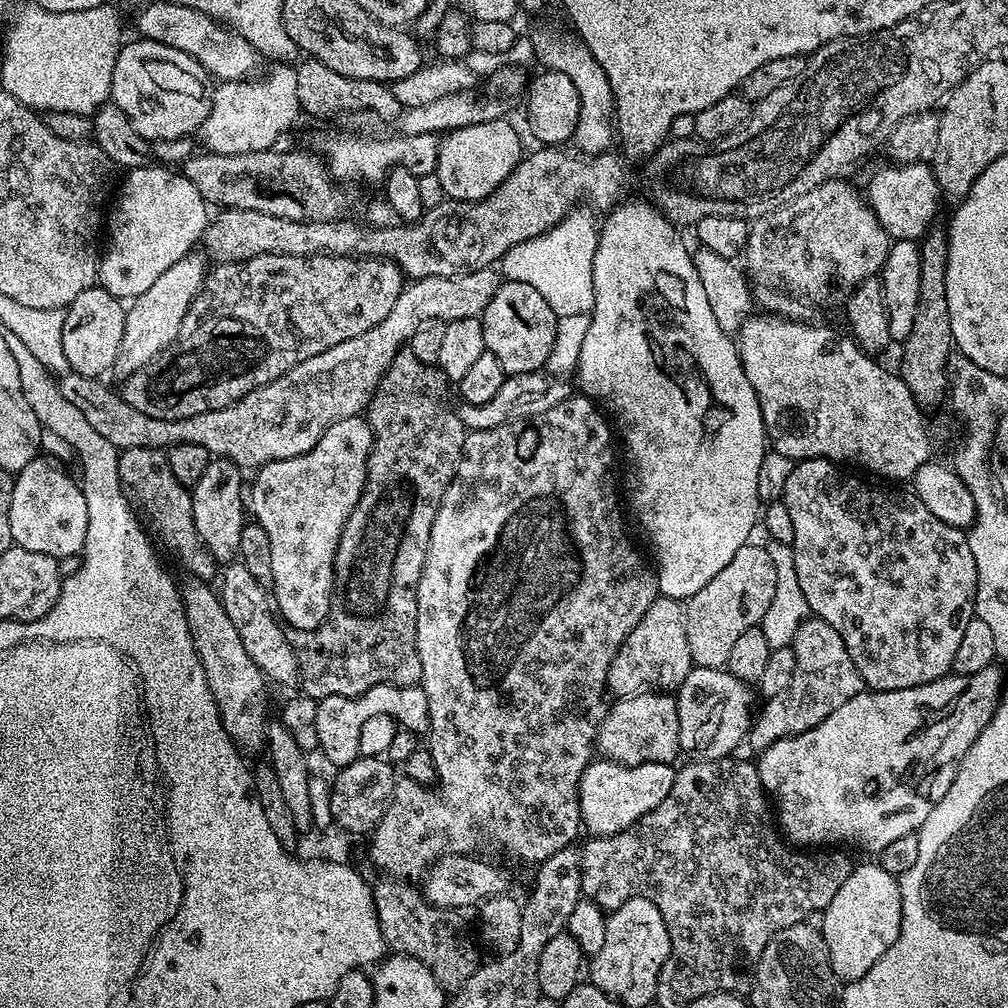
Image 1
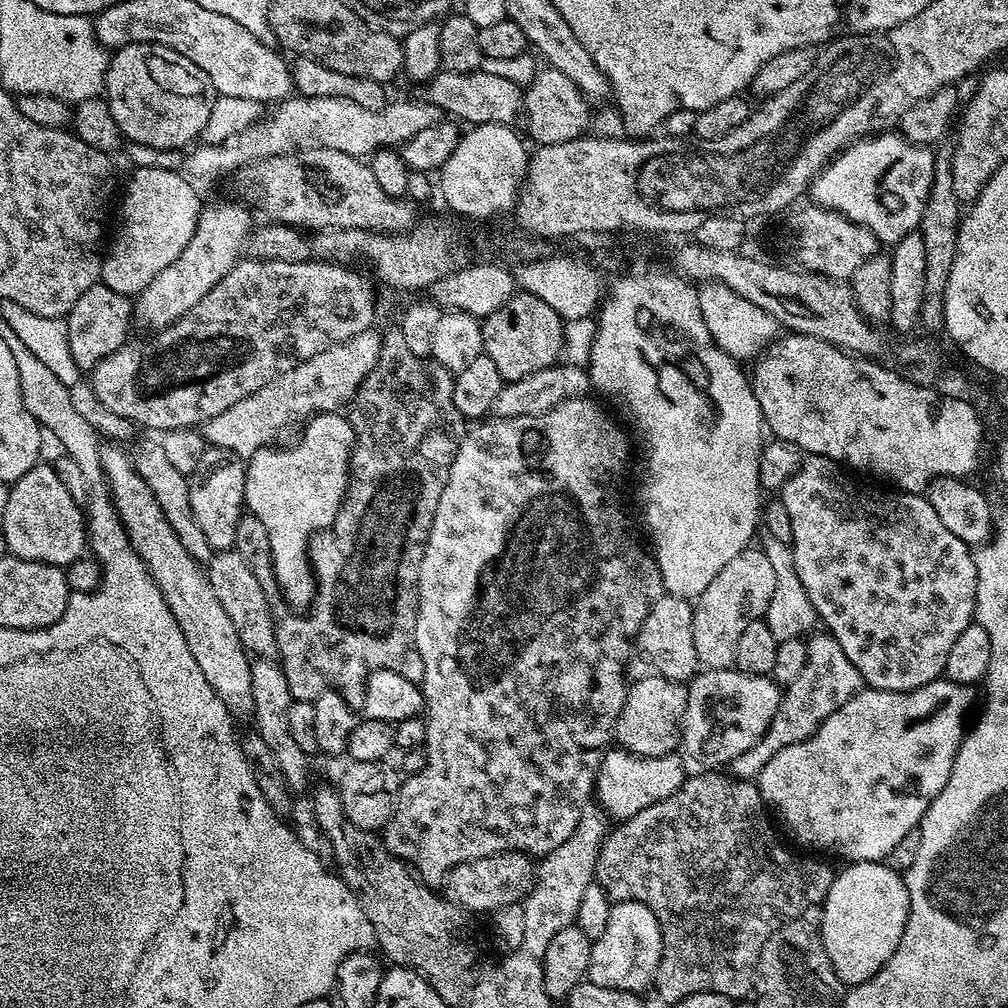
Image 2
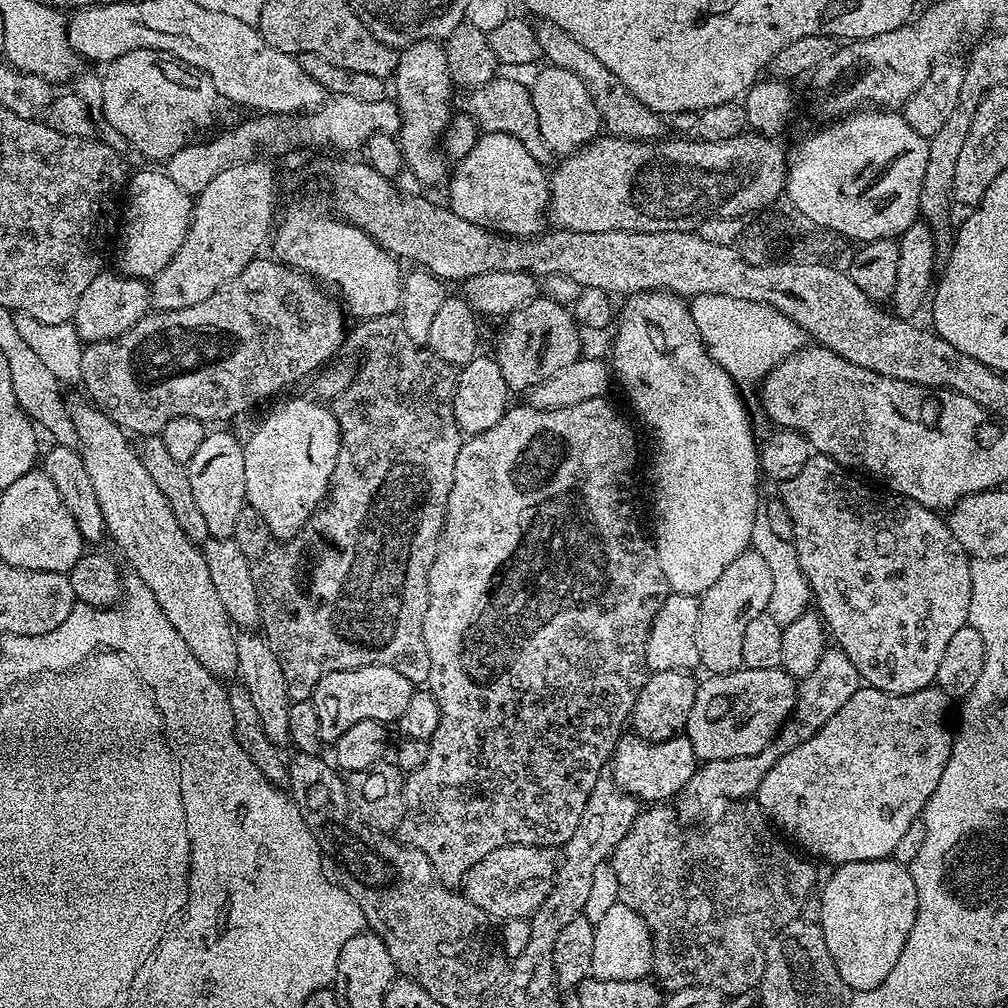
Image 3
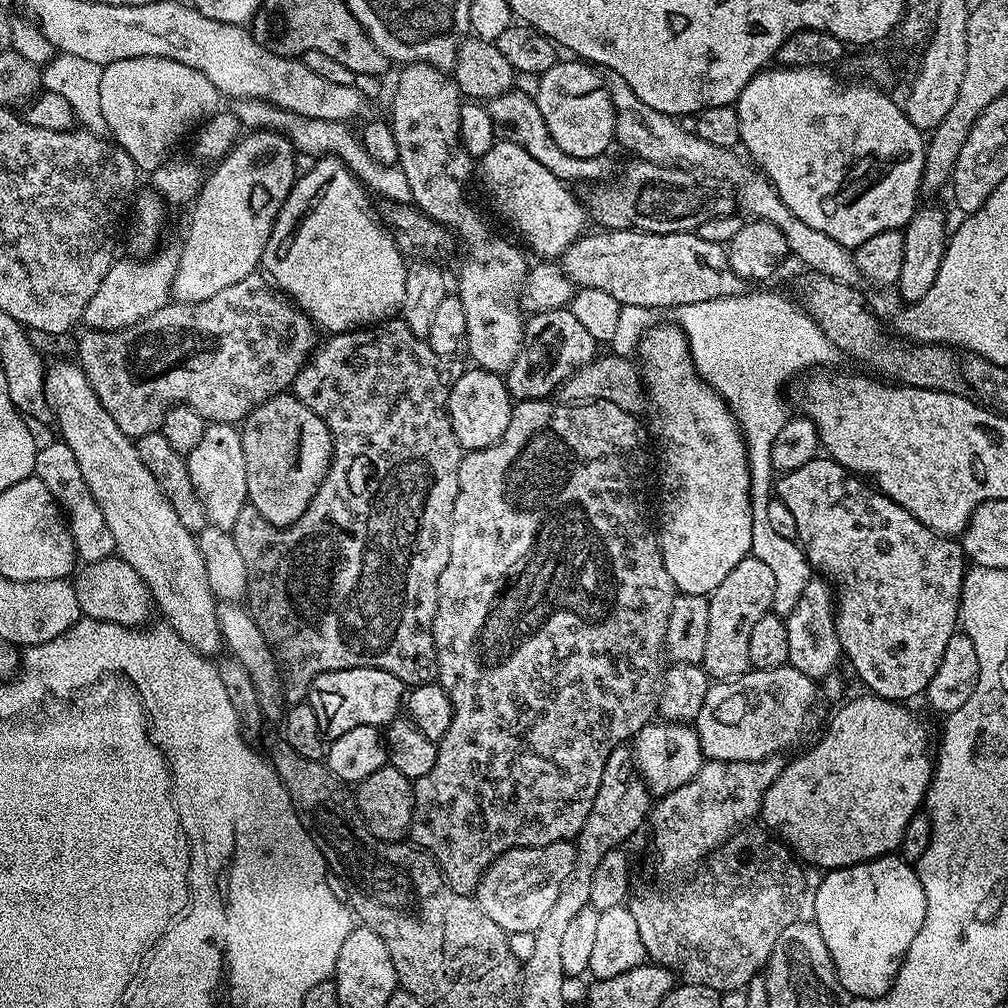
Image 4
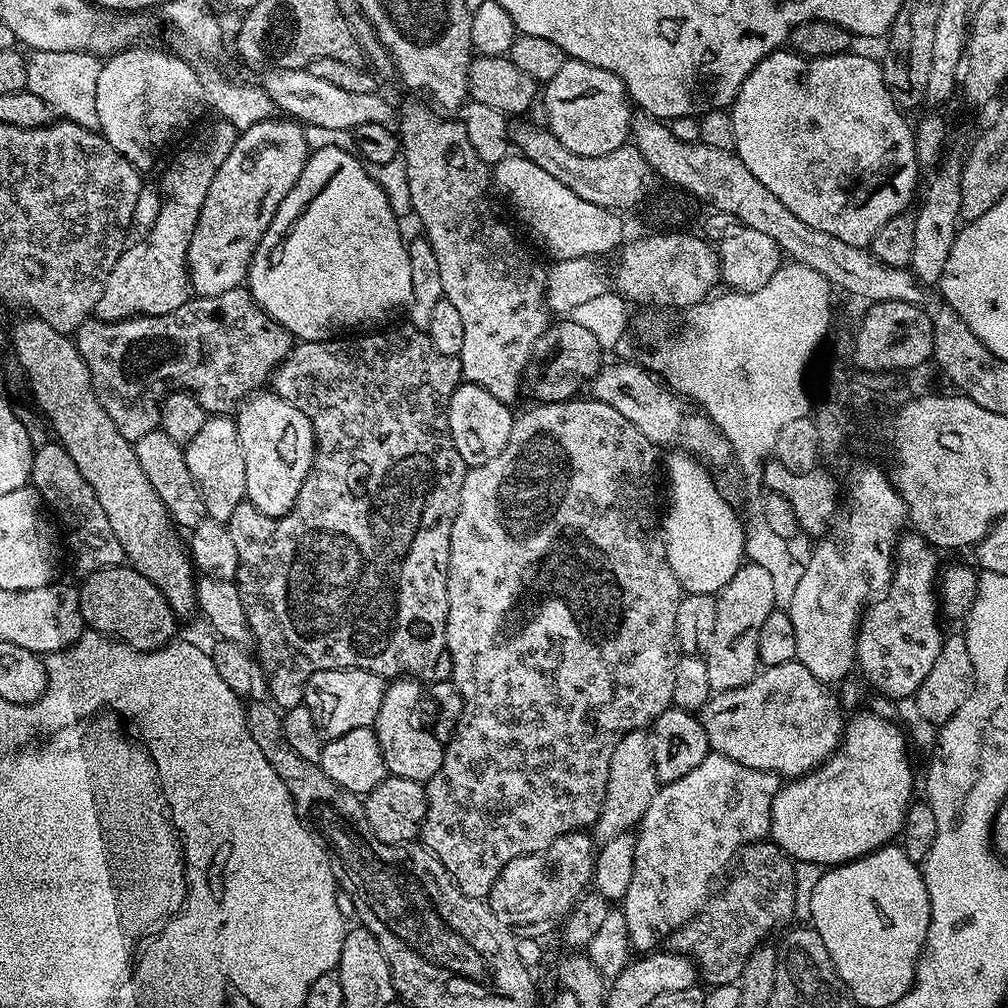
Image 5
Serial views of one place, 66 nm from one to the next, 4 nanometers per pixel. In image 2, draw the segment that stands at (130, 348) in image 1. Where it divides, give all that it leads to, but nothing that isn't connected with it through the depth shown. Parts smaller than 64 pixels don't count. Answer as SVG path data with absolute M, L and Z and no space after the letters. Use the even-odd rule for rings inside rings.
M220 200L217 204L205 203L200 210L198 226L194 230L194 238L186 242L186 250L162 270L139 292L134 300L134 316L148 328L163 330L170 327L178 318L182 318L220 281L229 270L245 255L246 245L254 231L252 216L243 203L231 204L228 200Z

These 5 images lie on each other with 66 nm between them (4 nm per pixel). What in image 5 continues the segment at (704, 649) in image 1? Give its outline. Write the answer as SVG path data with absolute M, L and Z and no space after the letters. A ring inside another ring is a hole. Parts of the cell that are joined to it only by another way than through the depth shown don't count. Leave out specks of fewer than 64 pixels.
M745 562L726 582L726 586L716 596L718 615L714 617L714 638L704 656L706 671L710 674L710 686L713 693L734 690L746 686L756 677L761 667L758 654L758 630L762 622L776 608L774 602L774 585L769 572L751 562Z

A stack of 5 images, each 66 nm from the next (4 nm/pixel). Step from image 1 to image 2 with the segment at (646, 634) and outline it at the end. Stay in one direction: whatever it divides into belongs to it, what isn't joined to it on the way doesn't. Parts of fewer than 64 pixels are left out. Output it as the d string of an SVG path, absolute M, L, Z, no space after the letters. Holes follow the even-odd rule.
M667 594L658 598L646 614L640 632L636 635L634 655L630 661L630 672L636 680L647 676L661 676L681 682L691 681L698 671L698 661L694 650L694 607L691 599Z

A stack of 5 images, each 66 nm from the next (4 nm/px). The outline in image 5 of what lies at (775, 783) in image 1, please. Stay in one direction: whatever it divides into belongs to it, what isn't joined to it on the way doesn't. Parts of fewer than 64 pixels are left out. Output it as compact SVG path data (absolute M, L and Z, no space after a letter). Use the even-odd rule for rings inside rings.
M864 710L861 716L847 721L840 746L829 760L814 772L781 783L770 810L770 839L796 862L821 866L849 864L859 856L869 856L897 839L908 813L912 796L912 764L908 761L908 744L898 723Z

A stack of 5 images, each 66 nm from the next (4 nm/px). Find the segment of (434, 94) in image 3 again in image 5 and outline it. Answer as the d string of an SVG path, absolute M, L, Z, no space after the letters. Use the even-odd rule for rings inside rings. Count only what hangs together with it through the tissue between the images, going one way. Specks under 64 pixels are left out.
M427 103L424 104L408 104L398 112L398 139L406 166L412 212L420 219L424 227L423 235L438 258L444 299L451 302L462 317L465 335L459 357L463 379L469 384L478 384L484 390L490 390L494 398L511 405L520 388L522 392L524 372L532 358L532 350L550 323L550 309L544 298L548 274L545 265L540 265L516 241L515 234L492 213L488 205L490 166L478 158L478 150L470 146L470 134L466 134L463 119L445 118Z

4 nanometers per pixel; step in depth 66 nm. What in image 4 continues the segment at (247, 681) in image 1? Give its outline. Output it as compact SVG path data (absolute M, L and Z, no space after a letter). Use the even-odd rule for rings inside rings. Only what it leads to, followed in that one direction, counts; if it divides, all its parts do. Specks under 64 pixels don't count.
M68 360L49 363L44 374L44 393L52 407L54 422L60 426L59 435L70 446L70 450L74 450L74 458L78 458L78 467L82 469L82 478L86 478L86 486L90 486L102 510L102 518L106 518L106 526L110 526L110 534L114 534L115 555L138 570L138 578L146 582L155 607L165 616L161 617L169 628L174 629L201 656L219 657L224 648L224 639L216 617L218 598L210 590L206 565L196 545L197 537L186 530L186 526L182 526L178 514L174 514L174 506L170 506L170 498L162 494L162 486L158 486L154 474L142 466L142 458L138 458L133 437L118 430L118 422L110 418L98 394L94 394L94 386L90 386L79 363L72 361L71 364Z

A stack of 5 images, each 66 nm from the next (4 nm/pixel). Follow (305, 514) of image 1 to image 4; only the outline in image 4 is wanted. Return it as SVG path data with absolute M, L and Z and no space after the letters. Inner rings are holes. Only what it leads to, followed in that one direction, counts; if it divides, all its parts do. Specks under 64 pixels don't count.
M281 394L279 396L271 396L264 404L259 406L249 414L248 419L243 421L242 431L242 450L246 454L246 482L248 483L248 504L258 510L258 514L262 514L262 518L266 522L270 522L275 528L286 528L289 524L301 516L306 510L306 506L314 498L314 494L318 490L318 486L324 480L324 476L328 472L328 466L332 463L332 435L326 426L326 422L322 422L322 418L318 418L318 414L314 414L306 407L300 399L291 394Z

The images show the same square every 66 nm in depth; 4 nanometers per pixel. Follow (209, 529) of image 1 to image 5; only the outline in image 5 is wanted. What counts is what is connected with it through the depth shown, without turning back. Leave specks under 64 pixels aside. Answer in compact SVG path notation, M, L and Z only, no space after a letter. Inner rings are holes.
M212 414L205 419L202 430L194 434L194 438L183 445L186 466L190 466L190 474L194 474L194 482L202 494L202 502L206 502L206 517L210 520L226 522L234 510L246 500L246 462L242 458L242 442L238 442L238 426L235 419L228 414Z

